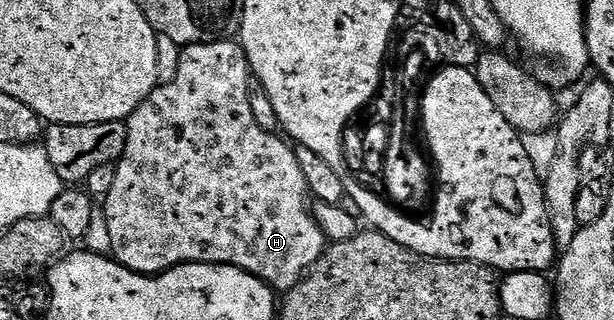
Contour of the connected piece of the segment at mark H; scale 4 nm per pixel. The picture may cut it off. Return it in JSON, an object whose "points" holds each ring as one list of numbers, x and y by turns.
{"points":[[224,39,216,42,203,42,181,49,178,60,178,74,170,84,157,85,156,89,142,100,142,104,126,119,128,135,126,148,120,161,115,163,116,175,114,188,110,188,108,197,103,199,104,226,108,229,108,242,112,245,111,257,121,266,130,268,139,274,163,274,175,266,184,266,188,262,209,262,219,266,236,266,256,278,261,278,273,291,287,292,294,289,312,269,312,265,326,249,326,239,322,228,310,209,310,195,306,188,306,179,302,176,302,168,298,168,295,149,279,133,264,131,254,120,253,109,250,108,248,85,250,83,250,67,244,47,239,41]]}

